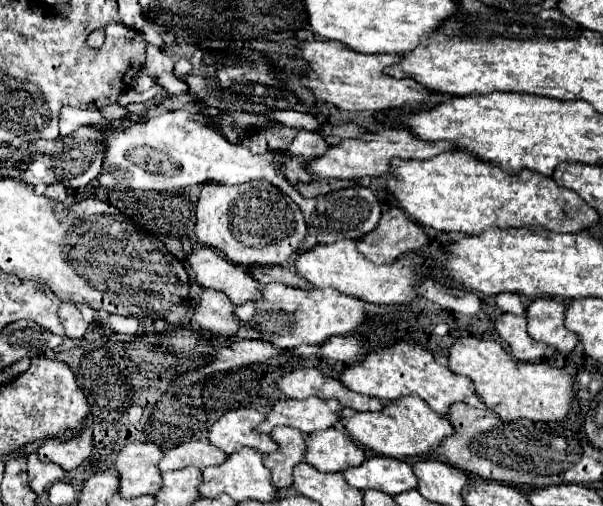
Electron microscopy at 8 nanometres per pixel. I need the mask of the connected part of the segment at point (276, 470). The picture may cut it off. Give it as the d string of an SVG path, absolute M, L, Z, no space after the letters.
M276 427L270 435L274 441L280 443L280 449L266 455L264 465L272 471L272 485L276 485L276 489L284 489L292 485L292 469L300 461L304 461L306 435L292 427Z

